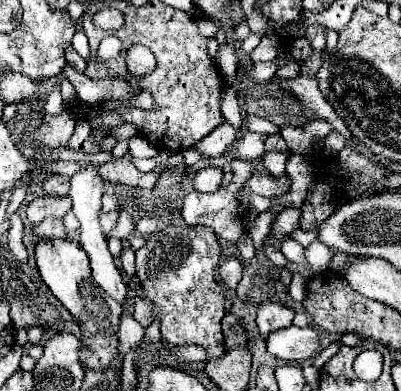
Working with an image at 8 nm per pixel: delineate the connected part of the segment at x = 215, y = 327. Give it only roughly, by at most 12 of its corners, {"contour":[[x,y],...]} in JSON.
{"contour":[[171,226],[135,256],[133,318],[223,356],[215,230]]}

